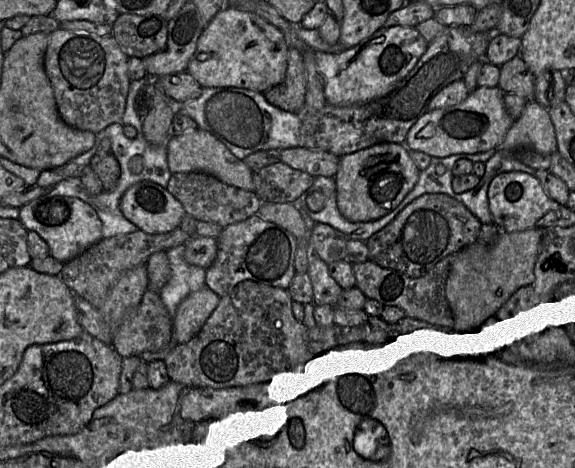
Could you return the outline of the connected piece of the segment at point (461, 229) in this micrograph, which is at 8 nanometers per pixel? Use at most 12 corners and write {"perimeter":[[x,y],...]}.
{"perimeter":[[424,194],[365,241],[368,260],[419,278],[476,242],[480,220]]}

